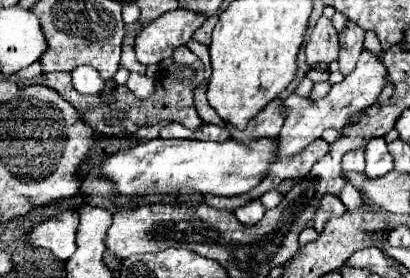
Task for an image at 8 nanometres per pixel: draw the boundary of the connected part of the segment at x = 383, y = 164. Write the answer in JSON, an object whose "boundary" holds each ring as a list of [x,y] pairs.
{"boundary":[[[376,137],[366,145],[366,175],[368,177],[382,177],[394,169],[394,159],[386,149],[386,141]]]}

